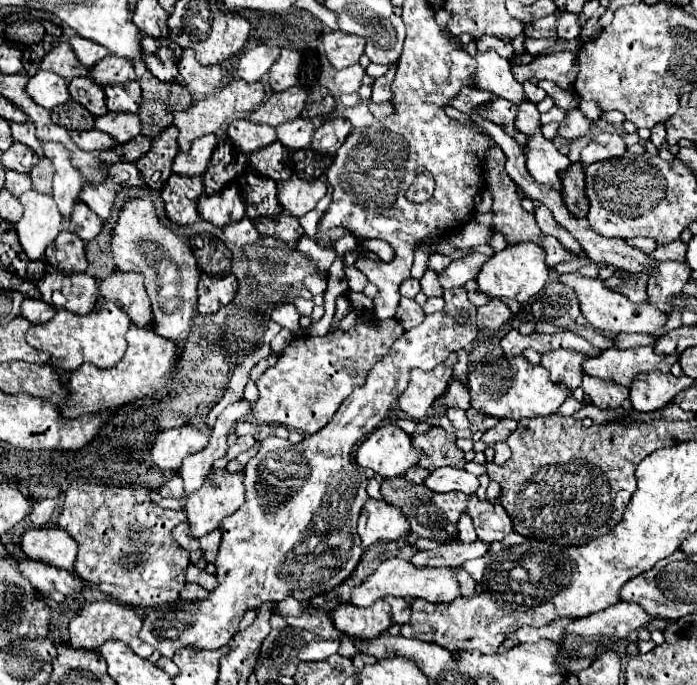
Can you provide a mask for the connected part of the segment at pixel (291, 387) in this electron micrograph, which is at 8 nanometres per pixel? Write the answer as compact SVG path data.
M358 319L356 327L348 331L332 331L324 337L296 337L284 353L278 357L278 363L274 367L268 367L260 379L256 381L258 385L258 399L252 405L252 417L258 423L278 423L284 425L290 431L302 431L306 435L312 435L320 431L338 411L342 401L350 397L354 385L362 385L368 369L372 367L374 361L378 361L382 355L388 353L390 345L404 333L402 325L396 319L388 321L374 321L374 325L364 323Z

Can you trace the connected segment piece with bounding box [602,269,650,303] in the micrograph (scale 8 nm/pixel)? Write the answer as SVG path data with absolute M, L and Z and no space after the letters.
M618 269L612 277L602 279L602 281L610 289L620 289L620 293L624 293L624 297L628 297L632 303L650 303L646 295L646 273L644 271L632 273L632 271Z

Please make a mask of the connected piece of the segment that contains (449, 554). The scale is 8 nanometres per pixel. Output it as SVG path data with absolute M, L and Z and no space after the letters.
M450 541L438 549L432 551L416 551L410 557L410 563L416 567L460 567L468 559L482 557L488 551L488 545L482 541L474 543L462 543L462 541Z

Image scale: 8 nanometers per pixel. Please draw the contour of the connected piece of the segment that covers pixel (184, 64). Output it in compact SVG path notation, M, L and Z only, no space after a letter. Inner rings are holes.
M184 49L182 61L180 61L180 75L178 83L184 85L190 93L196 95L210 95L214 93L222 83L222 71L220 67L202 67L192 49Z

